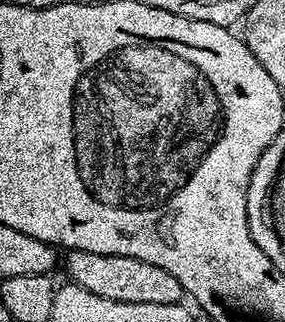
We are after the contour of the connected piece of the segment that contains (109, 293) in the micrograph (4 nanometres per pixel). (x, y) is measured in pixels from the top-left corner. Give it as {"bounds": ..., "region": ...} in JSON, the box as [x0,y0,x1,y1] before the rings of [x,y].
{"bounds":[65,250,185,306],"region":[[[71,250],[66,253],[65,264],[66,260],[70,283],[89,290],[89,294],[113,298],[113,302],[154,302],[157,306],[169,306],[180,303],[185,296],[181,282],[177,282],[169,270],[161,270],[161,266],[153,266],[153,262],[141,262],[141,258]]]}

